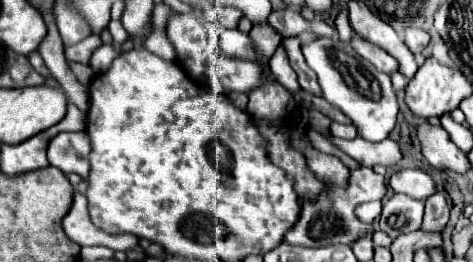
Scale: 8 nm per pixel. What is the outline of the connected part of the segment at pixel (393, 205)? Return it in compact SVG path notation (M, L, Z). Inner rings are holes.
M394 194L384 202L378 226L390 238L398 238L400 234L418 230L422 226L422 216L424 200L416 200L406 194Z

